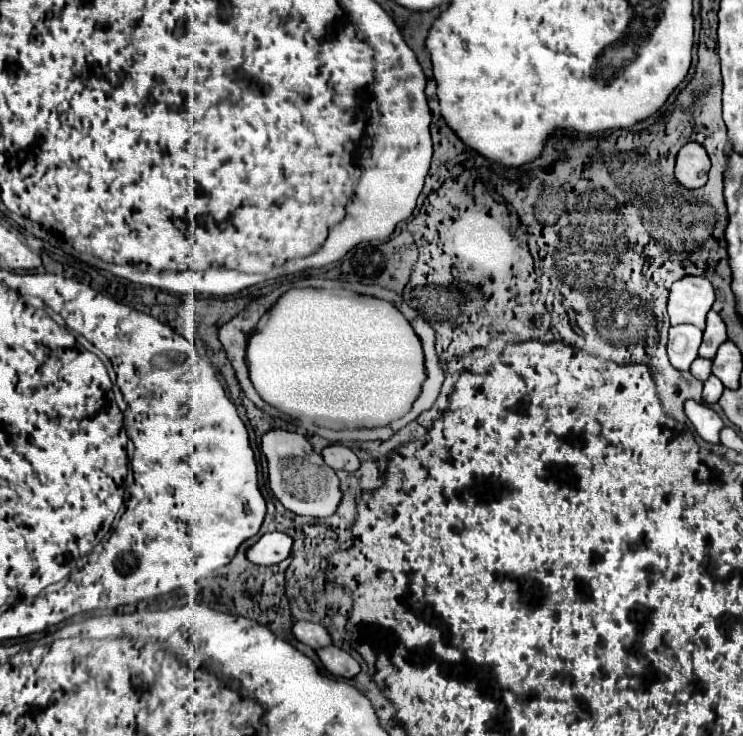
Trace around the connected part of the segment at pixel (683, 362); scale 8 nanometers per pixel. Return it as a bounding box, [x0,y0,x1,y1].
[667,325,703,371]

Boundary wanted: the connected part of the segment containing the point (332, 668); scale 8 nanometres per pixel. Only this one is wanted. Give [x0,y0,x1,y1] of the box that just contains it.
[317,645,361,679]

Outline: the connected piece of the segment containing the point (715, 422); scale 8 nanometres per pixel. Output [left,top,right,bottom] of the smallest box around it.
[685,399,723,443]

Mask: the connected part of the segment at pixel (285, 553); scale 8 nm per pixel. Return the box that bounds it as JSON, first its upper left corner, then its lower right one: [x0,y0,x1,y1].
[247,533,291,565]

